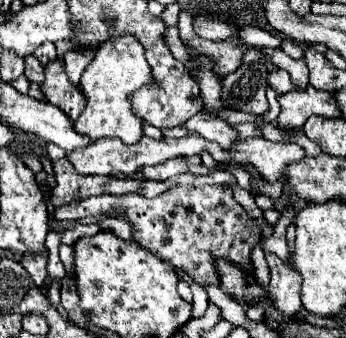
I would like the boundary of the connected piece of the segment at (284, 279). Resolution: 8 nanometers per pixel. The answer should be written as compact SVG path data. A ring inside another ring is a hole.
M264 252L264 256L266 256L268 268L270 268L268 290L272 294L272 300L276 302L276 306L284 314L300 312L302 310L302 302L300 302L302 278L300 278L300 272L296 272L290 258L282 260L274 252Z

